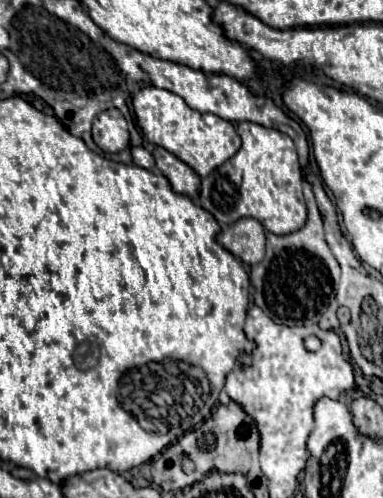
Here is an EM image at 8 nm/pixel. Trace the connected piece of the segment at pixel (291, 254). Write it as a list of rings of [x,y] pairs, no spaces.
[[[304,179],[304,199],[308,205],[308,221],[306,225],[290,235],[274,235],[268,233],[268,243],[266,243],[266,257],[254,265],[250,269],[250,281],[254,285],[254,303],[274,321],[274,323],[282,323],[282,325],[312,325],[318,323],[318,319],[322,317],[322,313],[326,311],[326,307],[330,305],[330,301],[336,297],[336,289],[338,289],[338,279],[340,279],[340,267],[338,261],[334,259],[326,239],[324,239],[324,227],[322,227],[322,217],[318,213],[316,207],[316,199],[312,193],[312,185],[308,183],[308,179]]]

